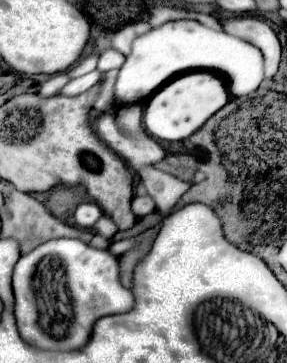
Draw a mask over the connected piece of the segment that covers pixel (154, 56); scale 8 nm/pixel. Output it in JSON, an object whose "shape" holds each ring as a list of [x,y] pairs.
{"shape":[[[180,19],[180,21],[168,21],[156,29],[150,29],[148,33],[140,35],[132,43],[132,53],[126,57],[126,63],[122,65],[116,81],[116,99],[122,105],[136,103],[158,87],[162,87],[168,79],[172,79],[178,73],[184,71],[216,71],[230,79],[232,85],[236,85],[234,95],[242,97],[238,93],[238,81],[244,81],[244,97],[254,93],[258,85],[264,79],[264,57],[260,49],[250,45],[248,41],[242,41],[238,37],[232,37],[224,31],[214,31],[210,27],[204,27],[198,21]]]}

